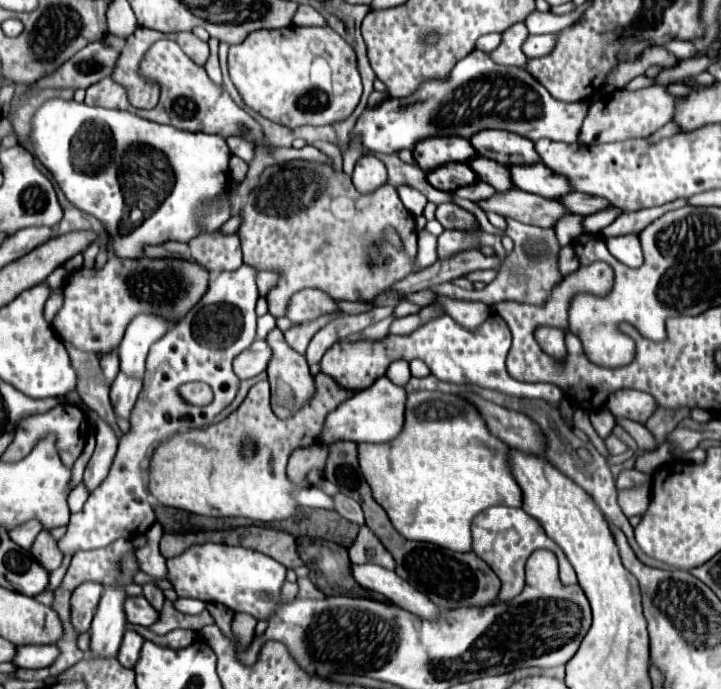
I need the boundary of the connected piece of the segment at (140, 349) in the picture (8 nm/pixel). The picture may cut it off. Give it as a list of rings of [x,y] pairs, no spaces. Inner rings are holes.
[[[138,314],[126,328],[120,342],[120,370],[134,378],[144,378],[144,364],[150,346],[166,334],[170,320],[156,314]]]

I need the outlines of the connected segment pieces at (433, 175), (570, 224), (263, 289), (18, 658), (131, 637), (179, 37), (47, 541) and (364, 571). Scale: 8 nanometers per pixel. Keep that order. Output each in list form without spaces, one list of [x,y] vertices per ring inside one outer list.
[[[450,162],[446,166],[438,166],[436,170],[430,170],[426,174],[426,180],[444,192],[454,192],[458,186],[466,186],[470,182],[476,182],[478,176],[470,170],[468,164],[462,162]]]
[[[564,214],[564,216],[554,224],[554,230],[556,230],[556,236],[558,236],[560,246],[572,244],[572,242],[584,232],[584,230],[582,230],[582,222],[584,222],[584,216]]]
[[[260,272],[260,274],[256,274],[256,286],[258,286],[258,290],[260,290],[262,296],[266,296],[268,290],[274,284],[276,284],[276,276],[272,272]]]
[[[18,646],[16,654],[12,658],[12,664],[16,668],[46,668],[50,666],[58,656],[56,646]]]
[[[126,630],[124,632],[124,638],[122,638],[122,646],[120,646],[120,652],[118,652],[118,662],[126,668],[134,668],[138,656],[140,656],[140,648],[142,648],[142,642],[144,638],[134,632],[134,630]]]
[[[186,32],[166,34],[164,38],[170,38],[170,40],[178,42],[180,48],[182,48],[182,50],[184,50],[196,64],[200,64],[200,66],[206,62],[206,56],[210,54],[210,52],[208,52],[208,46],[206,46],[202,40],[198,40],[192,32],[188,32],[188,40],[186,40]]]
[[[42,530],[42,532],[38,534],[38,538],[34,540],[30,552],[32,552],[34,560],[36,560],[42,568],[46,568],[48,572],[56,570],[56,568],[62,564],[62,554],[60,554],[60,550],[58,550],[58,544],[56,544],[56,540],[48,534],[48,530]]]
[[[350,564],[350,572],[352,572],[352,578],[362,588],[382,594],[392,604],[396,604],[420,618],[434,620],[442,612],[442,608],[434,606],[434,602],[430,602],[430,598],[426,598],[424,594],[414,590],[414,586],[410,586],[408,582],[402,582],[402,578],[398,578],[398,574],[394,574],[394,570],[386,570],[378,564]]]

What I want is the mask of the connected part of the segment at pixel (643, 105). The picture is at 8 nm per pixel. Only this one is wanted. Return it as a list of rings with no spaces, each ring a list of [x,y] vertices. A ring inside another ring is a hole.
[[[650,86],[650,88],[636,90],[636,92],[616,90],[600,100],[596,100],[590,106],[582,132],[580,132],[580,142],[604,144],[604,142],[622,142],[622,140],[630,140],[630,138],[646,138],[672,120],[674,106],[676,106],[676,98],[670,96],[666,92],[666,88],[662,88],[662,86]]]

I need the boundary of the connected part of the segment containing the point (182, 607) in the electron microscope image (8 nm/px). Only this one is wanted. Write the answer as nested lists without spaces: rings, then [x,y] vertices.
[[[178,598],[174,600],[174,608],[182,614],[200,614],[206,608],[206,604],[200,600],[192,600],[192,598]]]

